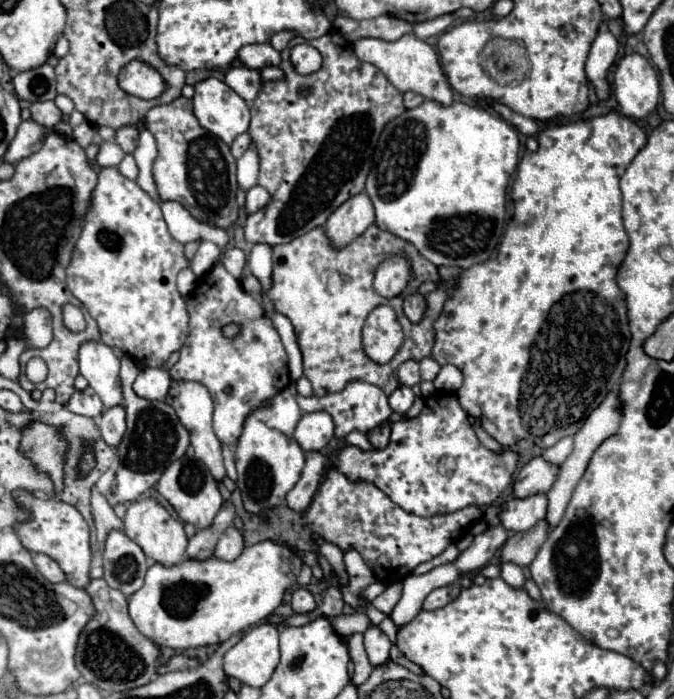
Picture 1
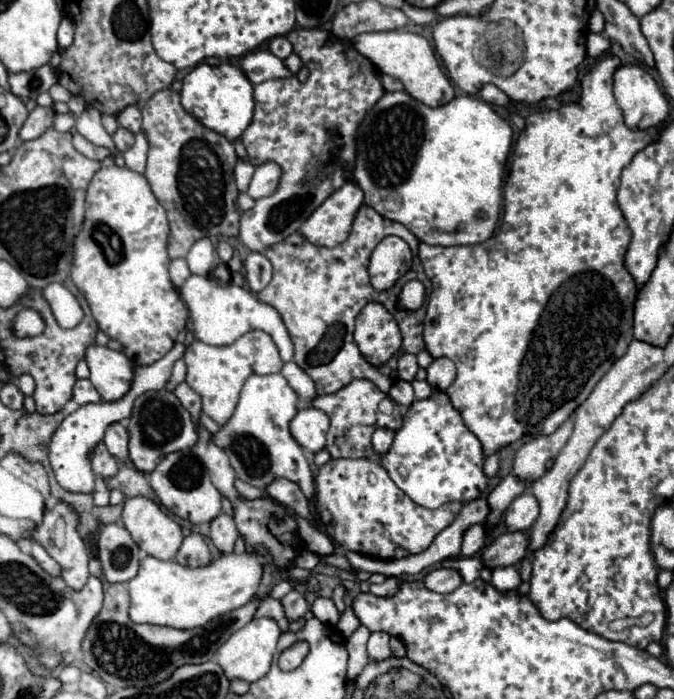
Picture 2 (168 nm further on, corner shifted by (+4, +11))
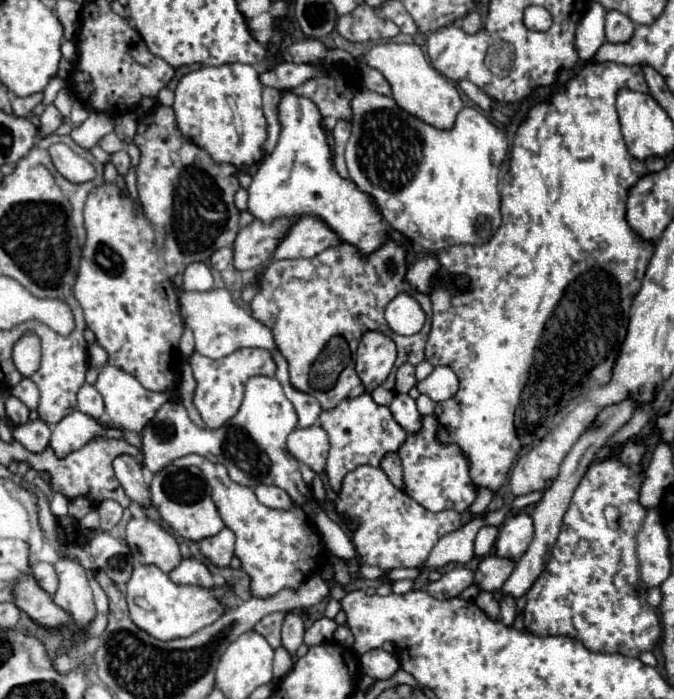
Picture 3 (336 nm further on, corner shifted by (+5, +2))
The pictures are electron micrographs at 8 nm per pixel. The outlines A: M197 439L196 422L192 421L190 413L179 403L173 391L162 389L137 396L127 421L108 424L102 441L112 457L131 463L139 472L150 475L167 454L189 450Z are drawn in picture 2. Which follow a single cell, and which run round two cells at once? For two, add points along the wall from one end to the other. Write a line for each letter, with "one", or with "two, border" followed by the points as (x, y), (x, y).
A: two, border (125, 422), (127, 454), (130, 462)

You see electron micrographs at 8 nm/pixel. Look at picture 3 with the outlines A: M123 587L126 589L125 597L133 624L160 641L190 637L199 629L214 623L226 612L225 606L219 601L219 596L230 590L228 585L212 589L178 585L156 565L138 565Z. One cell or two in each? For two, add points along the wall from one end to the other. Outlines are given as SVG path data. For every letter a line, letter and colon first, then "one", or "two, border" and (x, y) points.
A: one

